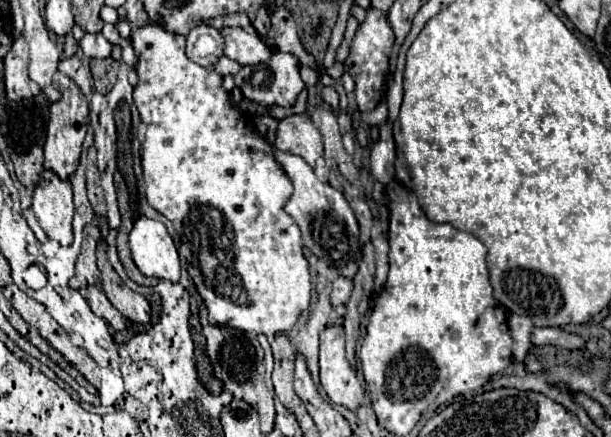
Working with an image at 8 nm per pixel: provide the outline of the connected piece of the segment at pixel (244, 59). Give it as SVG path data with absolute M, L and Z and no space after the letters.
M224 27L224 37L226 37L224 55L240 65L256 65L272 57L272 51L256 33L248 33L240 27Z

